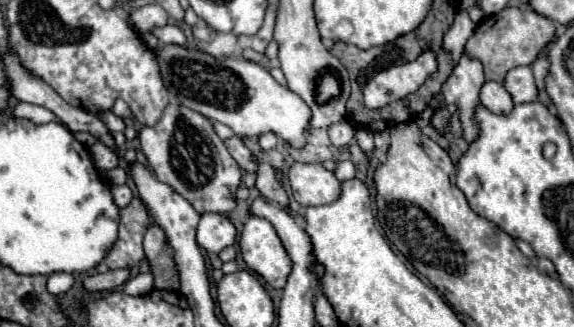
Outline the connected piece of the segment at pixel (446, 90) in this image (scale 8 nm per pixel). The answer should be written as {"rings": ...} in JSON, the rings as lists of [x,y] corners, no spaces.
{"rings":[[[465,54],[461,56],[459,64],[447,78],[447,82],[441,86],[441,92],[431,100],[429,108],[421,112],[419,116],[419,128],[429,126],[433,110],[439,106],[439,102],[445,104],[455,104],[459,108],[461,116],[461,130],[463,130],[463,140],[467,144],[475,142],[479,136],[479,126],[475,122],[475,110],[481,104],[479,102],[479,90],[483,86],[483,66],[479,60],[471,60]]]}

